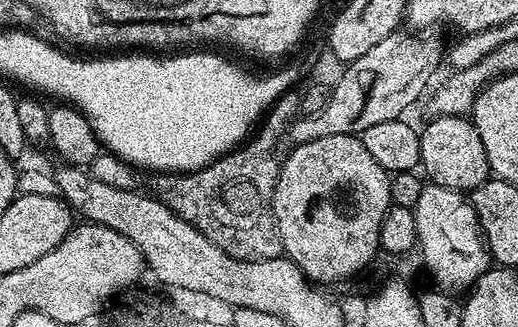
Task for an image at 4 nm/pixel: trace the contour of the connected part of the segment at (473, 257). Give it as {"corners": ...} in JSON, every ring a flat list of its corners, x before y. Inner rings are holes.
{"corners":[[424,184,421,199,415,204,418,252,423,252,423,265,431,272,436,286,444,291,467,291,487,272,492,264,487,243,479,231,479,220,470,200,456,189]]}

